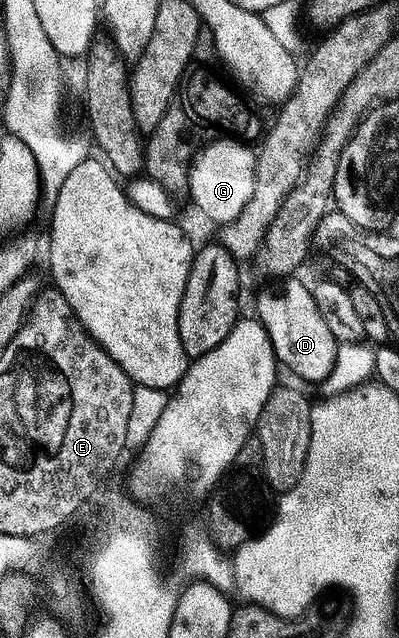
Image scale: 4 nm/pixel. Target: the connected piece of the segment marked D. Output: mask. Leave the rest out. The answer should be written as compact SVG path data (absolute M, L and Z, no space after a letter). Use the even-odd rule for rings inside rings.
M293 277L288 280L266 285L256 301L256 317L267 329L277 360L288 367L298 378L308 382L323 384L336 364L338 344L320 315L320 310L312 299L311 288Z

